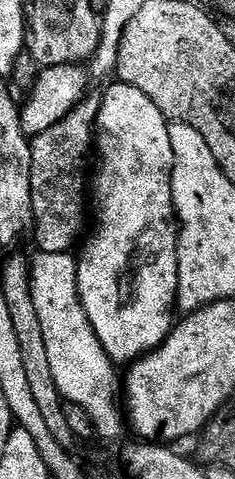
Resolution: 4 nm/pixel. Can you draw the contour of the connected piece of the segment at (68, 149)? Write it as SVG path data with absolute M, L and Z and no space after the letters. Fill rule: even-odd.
M98 95L84 96L83 101L72 112L65 114L65 118L61 118L61 122L57 122L57 126L53 126L53 130L45 130L45 134L37 134L31 140L31 205L35 219L33 237L35 236L36 242L39 243L38 251L49 254L71 252L84 235L83 211L88 211L89 208L89 164L87 168L87 159L90 156L92 159L93 156L99 101Z

